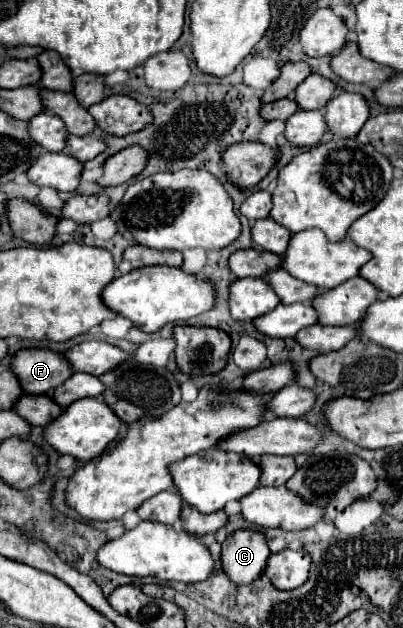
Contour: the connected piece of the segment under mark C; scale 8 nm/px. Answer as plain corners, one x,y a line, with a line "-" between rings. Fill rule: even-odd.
238,530
230,534
222,544
222,564
224,572
232,582
248,584
256,580
270,556
264,532
258,530

